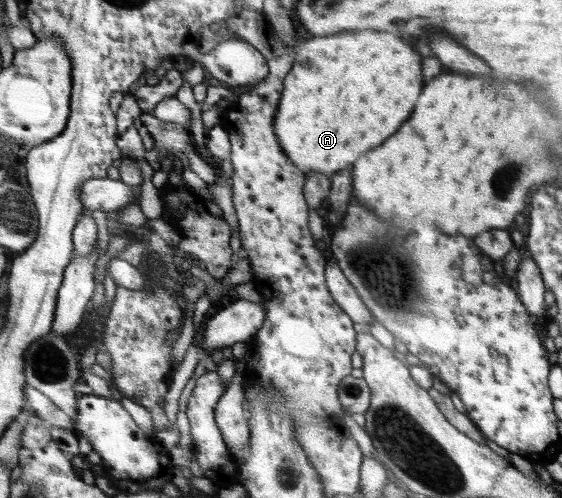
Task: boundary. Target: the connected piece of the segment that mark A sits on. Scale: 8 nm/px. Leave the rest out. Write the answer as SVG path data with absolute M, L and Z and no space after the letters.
M360 30L326 38L304 36L294 56L296 62L289 72L290 76L285 76L286 96L281 96L278 136L282 136L282 144L286 144L286 152L290 152L289 159L302 172L334 174L338 170L352 168L360 154L378 148L408 120L424 86L422 56L400 38L386 32Z

